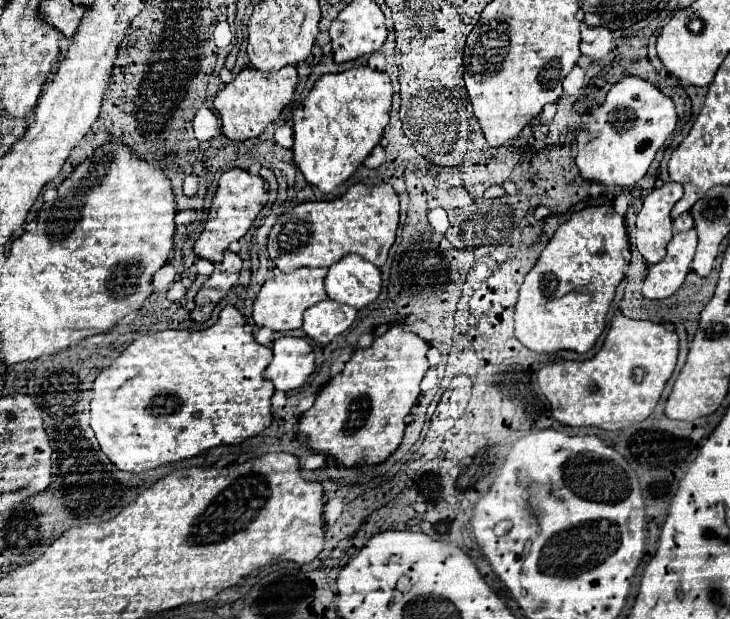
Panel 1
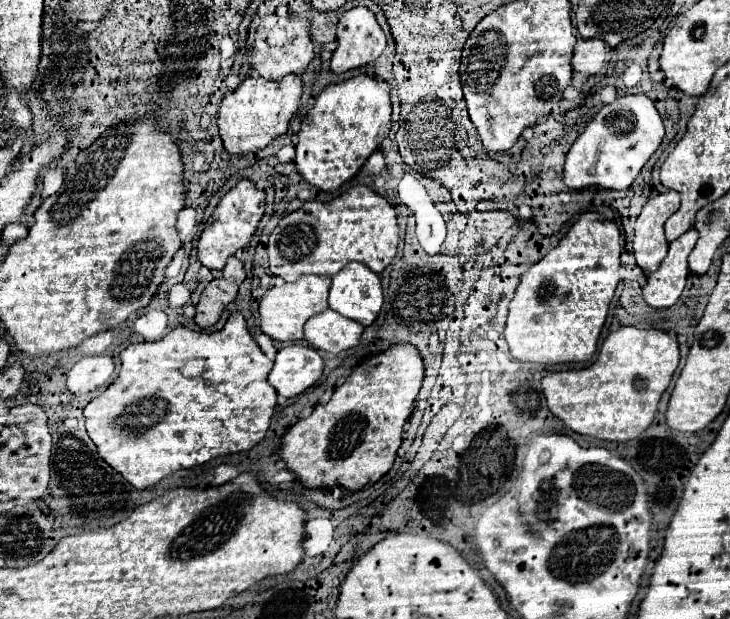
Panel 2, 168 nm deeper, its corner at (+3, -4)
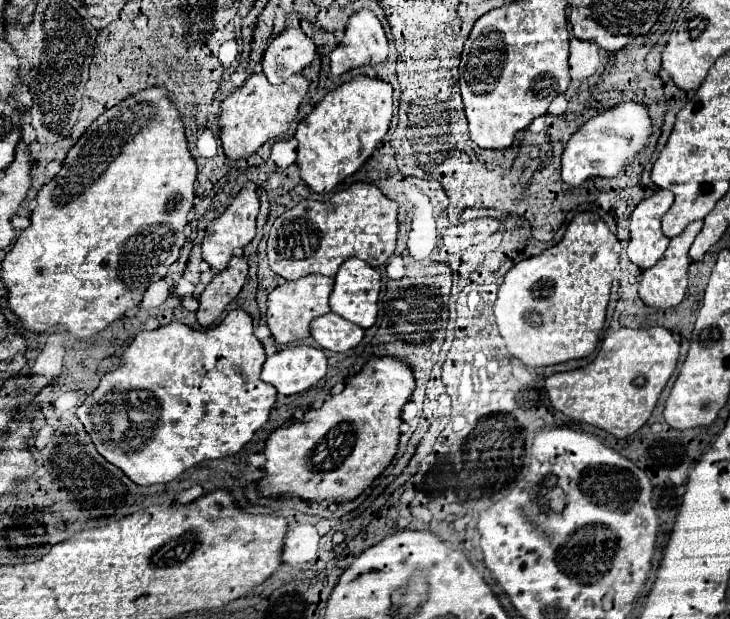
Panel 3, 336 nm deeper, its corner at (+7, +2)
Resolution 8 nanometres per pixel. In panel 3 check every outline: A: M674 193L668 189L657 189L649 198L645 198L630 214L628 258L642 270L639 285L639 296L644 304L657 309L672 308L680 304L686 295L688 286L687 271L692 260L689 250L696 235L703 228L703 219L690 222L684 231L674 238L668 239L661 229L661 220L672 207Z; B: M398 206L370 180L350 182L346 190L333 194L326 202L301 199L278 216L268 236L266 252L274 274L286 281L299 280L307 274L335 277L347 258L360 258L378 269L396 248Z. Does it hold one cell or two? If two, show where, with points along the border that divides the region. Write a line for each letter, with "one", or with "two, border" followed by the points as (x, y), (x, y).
A: two, border (670, 239), (667, 248), (659, 260), (642, 271)
B: one

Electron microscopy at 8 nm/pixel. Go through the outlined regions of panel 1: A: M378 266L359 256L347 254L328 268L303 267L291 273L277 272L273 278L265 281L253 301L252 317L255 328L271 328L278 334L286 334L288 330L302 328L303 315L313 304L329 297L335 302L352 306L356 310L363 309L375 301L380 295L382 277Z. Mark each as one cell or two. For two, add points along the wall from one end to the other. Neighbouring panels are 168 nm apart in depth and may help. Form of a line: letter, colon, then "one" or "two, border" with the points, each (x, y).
A: two, border (328, 268), (323, 281), (323, 287), (328, 296)

